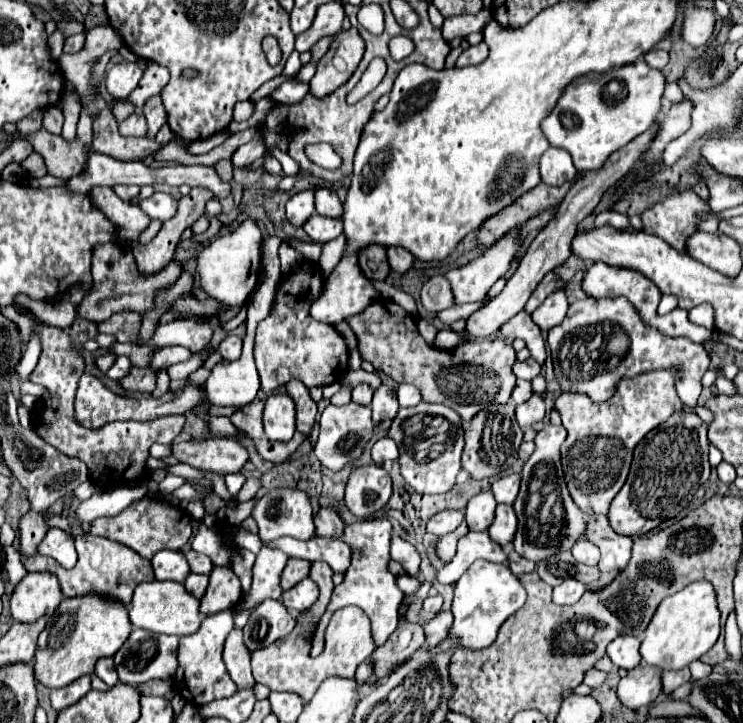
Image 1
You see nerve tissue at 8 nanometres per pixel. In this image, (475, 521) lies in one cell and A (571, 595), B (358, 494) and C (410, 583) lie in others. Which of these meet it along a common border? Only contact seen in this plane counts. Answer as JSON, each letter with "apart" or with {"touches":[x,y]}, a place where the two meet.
{"A":"apart","B":"apart","C":"apart"}

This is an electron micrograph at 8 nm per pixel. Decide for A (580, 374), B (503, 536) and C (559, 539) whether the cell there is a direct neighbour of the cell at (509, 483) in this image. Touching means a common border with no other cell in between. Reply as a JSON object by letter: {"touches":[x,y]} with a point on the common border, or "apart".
{"A":"apart","B":{"touches":[504,503]},"C":{"touches":[518,488]}}

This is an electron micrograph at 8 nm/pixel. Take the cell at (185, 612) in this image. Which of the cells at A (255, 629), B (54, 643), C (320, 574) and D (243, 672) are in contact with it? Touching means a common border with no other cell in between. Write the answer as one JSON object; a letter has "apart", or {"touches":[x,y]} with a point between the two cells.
{"A":"apart","B":{"touches":[128,618]},"C":"apart","D":"apart"}

